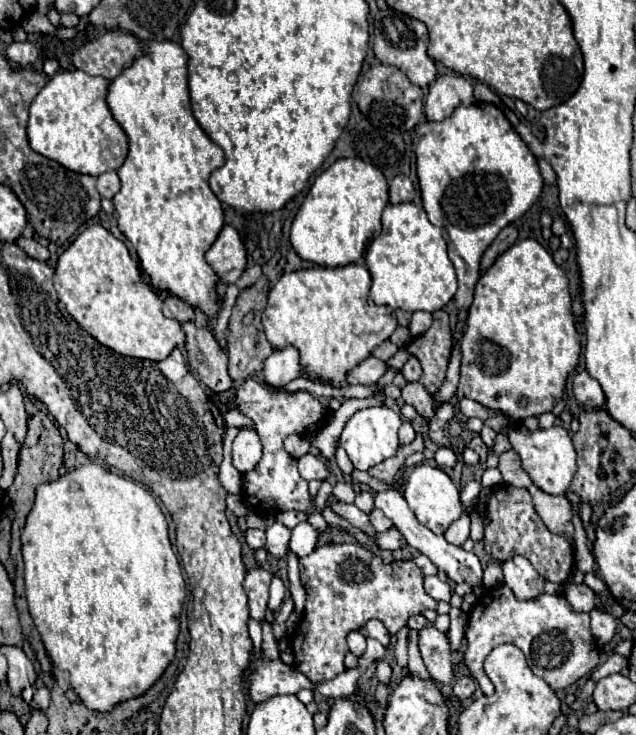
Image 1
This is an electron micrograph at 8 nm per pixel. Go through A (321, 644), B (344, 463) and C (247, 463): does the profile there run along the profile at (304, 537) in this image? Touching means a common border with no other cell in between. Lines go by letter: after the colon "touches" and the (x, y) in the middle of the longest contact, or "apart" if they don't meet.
A: touches (310, 552)
B: apart
C: apart

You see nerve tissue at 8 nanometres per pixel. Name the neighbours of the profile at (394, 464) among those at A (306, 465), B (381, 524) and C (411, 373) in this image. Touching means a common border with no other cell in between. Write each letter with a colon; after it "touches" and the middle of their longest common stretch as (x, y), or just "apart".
A: apart
B: apart
C: apart

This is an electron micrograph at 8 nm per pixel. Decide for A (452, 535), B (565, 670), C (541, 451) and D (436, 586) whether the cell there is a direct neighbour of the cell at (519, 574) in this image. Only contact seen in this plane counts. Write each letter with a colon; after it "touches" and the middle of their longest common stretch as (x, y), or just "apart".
A: apart
B: touches (518, 597)
C: apart
D: apart

